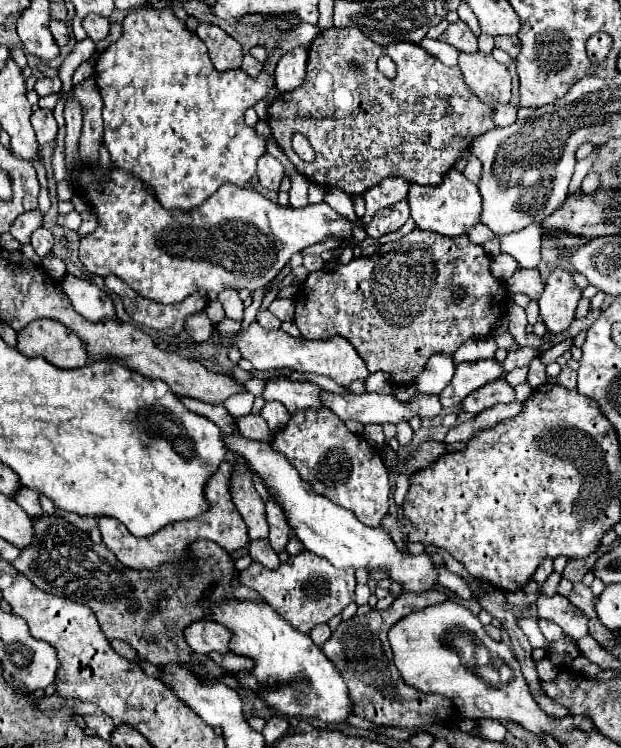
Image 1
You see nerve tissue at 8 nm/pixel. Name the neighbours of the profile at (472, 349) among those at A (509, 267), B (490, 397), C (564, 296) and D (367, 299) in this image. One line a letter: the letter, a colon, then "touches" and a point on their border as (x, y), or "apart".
A: apart
B: apart
C: apart
D: touches (471, 339)

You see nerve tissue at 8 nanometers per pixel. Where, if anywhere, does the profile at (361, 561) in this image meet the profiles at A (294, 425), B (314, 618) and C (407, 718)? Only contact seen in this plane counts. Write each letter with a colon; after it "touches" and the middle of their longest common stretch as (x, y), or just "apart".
A: touches (318, 492)
B: touches (329, 561)
C: touches (420, 592)

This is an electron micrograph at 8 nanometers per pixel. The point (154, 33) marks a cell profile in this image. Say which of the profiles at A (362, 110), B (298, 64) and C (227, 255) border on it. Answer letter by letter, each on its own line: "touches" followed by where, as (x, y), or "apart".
A: touches (314, 38)
B: touches (281, 56)
C: touches (176, 209)

